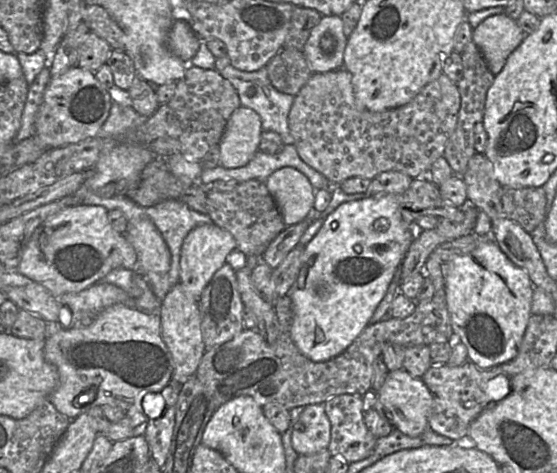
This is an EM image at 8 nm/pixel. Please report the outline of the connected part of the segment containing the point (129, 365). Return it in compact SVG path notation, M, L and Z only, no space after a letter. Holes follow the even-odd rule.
M114 304L99 312L96 316L95 321L87 327L76 326L73 328L61 328L57 323L47 323L49 325L49 334L45 339L44 346L44 358L45 360L55 366L59 375L59 382L55 390L50 394L49 400L54 405L54 407L63 415L67 416L70 420L76 419L81 414L87 413L90 409L94 407L102 407L103 405L111 405L119 407L125 413L130 421L133 428L138 427L143 423L147 423L149 421L149 417L145 414L142 401L146 394L148 393L159 393L161 392L172 379L172 358L170 352L163 341L161 335L161 322L160 317L157 315L150 315L144 313L133 305L125 305L125 304ZM90 388L96 388L96 398L94 401L89 403L86 407L80 406L77 404L77 397L89 390Z

